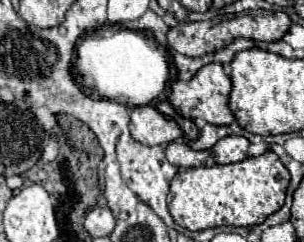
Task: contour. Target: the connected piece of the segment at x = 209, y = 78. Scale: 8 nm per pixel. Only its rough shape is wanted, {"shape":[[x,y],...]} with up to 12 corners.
{"shape":[[221,64],[171,82],[169,102],[185,118],[231,124],[231,80]]}

